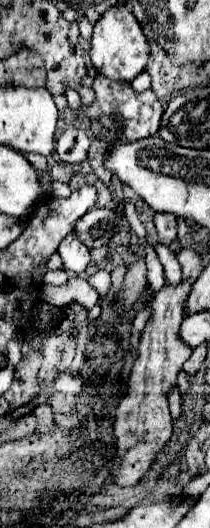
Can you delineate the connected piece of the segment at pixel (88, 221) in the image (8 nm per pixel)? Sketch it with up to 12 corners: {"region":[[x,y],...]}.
{"region":[[92,208],[72,232],[100,248],[128,224],[116,210]]}

